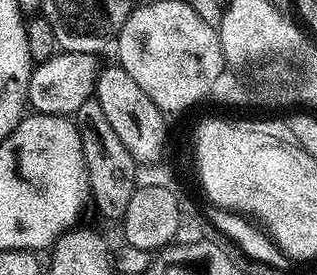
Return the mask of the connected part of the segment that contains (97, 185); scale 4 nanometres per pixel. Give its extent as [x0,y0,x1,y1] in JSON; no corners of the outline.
[72,97,139,221]

